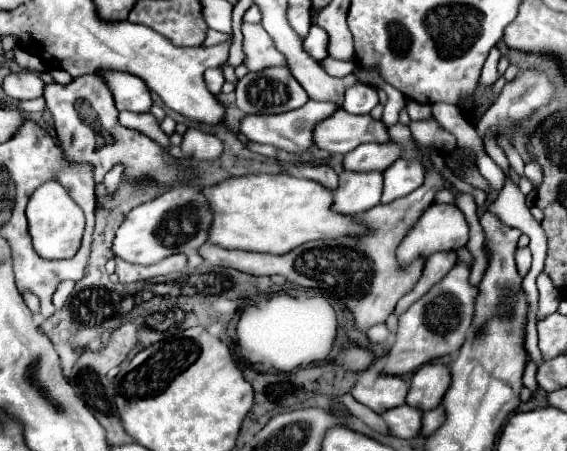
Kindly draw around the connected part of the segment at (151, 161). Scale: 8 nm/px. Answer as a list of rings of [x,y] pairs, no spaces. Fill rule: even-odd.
[[[86,74],[72,80],[66,86],[56,82],[46,84],[44,98],[48,110],[52,112],[58,140],[66,158],[70,162],[90,162],[94,166],[96,182],[102,182],[106,172],[118,162],[124,164],[124,174],[128,178],[150,176],[162,184],[170,184],[192,172],[180,172],[178,168],[174,168],[174,158],[162,154],[162,148],[146,134],[118,124],[118,110],[114,106],[112,92],[106,86],[102,74]]]

